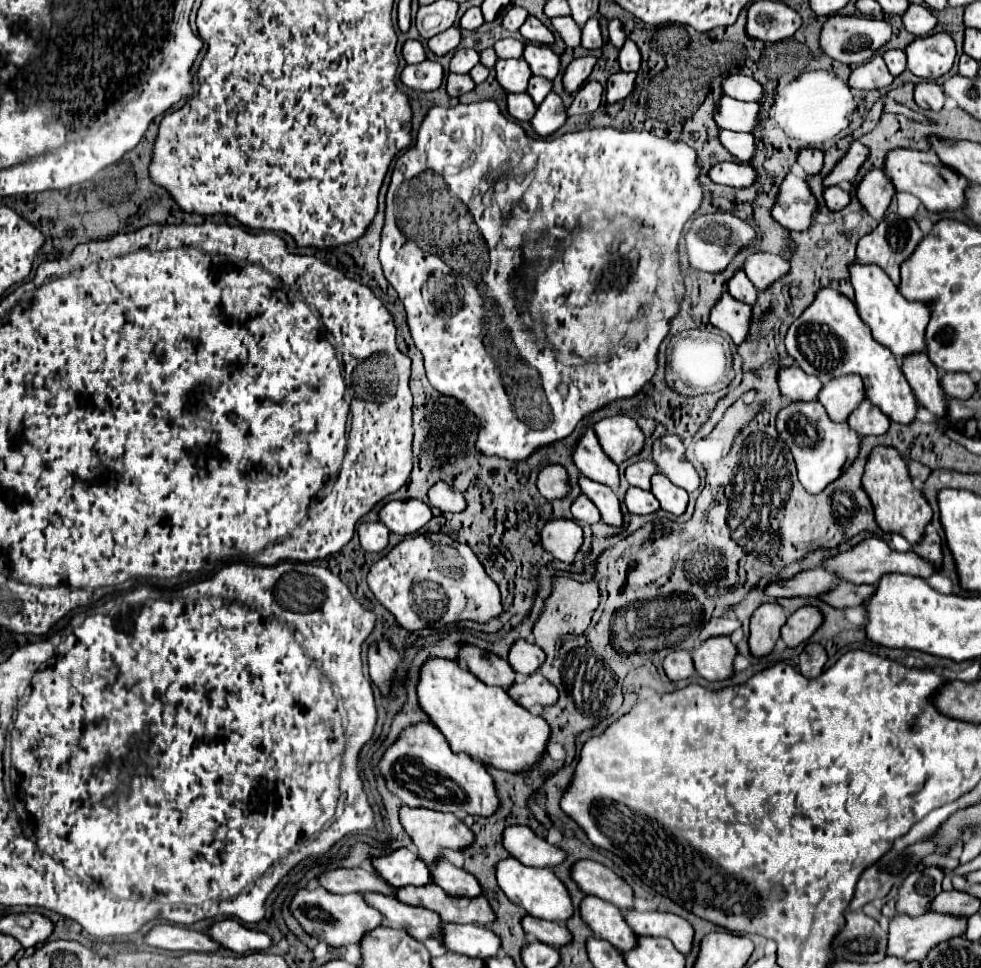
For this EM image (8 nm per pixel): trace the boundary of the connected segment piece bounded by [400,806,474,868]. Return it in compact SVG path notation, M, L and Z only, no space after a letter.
M404 806L400 810L400 820L406 832L410 834L412 842L418 848L418 856L428 864L428 868L434 868L434 864L442 858L442 850L466 850L474 842L474 832L454 814L442 814L428 808L408 808Z

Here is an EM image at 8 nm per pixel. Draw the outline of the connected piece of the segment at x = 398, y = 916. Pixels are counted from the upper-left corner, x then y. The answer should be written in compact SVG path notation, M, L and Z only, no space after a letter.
M368 894L364 898L368 900L368 904L372 904L376 910L384 914L388 926L396 930L404 930L420 942L436 940L438 944L442 944L444 922L436 912L420 908L420 906L408 906L396 898L380 896L380 894Z

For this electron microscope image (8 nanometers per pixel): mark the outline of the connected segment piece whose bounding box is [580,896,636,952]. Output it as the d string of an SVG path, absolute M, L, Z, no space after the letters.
M586 896L582 900L580 912L582 912L584 922L592 928L592 932L596 936L608 940L612 946L620 948L622 952L630 952L636 946L636 938L634 938L636 934L626 924L624 914L618 906L606 902L602 898Z

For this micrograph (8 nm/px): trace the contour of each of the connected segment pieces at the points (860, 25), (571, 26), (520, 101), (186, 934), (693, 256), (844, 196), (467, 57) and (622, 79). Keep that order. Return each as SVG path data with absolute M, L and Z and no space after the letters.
M830 16L828 22L822 28L820 34L820 46L822 50L844 64L864 64L868 62L882 46L886 46L892 38L892 26L884 20L874 20L874 18L856 18L856 16Z
M564 16L564 18L554 18L552 26L560 32L562 40L566 42L566 46L580 46L580 34L582 28L572 20L572 16Z
M526 92L508 94L508 110L516 120L530 120L536 114L536 104Z
M160 924L150 930L144 938L148 946L162 948L162 950L184 950L184 952L218 952L222 946L212 940L208 934L174 926L174 924Z
M716 212L716 214L706 214L706 216L698 216L690 228L690 232L686 234L686 248L688 248L688 258L690 264L698 270L704 272L712 272L712 274L720 274L728 268L728 264L732 262L732 258L746 246L750 246L756 240L756 232L754 228L736 218L730 212Z
M830 186L824 190L824 202L830 210L842 210L850 204L850 192L842 190L840 186Z
M470 48L458 50L450 62L450 72L468 74L478 62L480 62L480 54L476 50L470 50Z
M618 72L610 76L608 86L606 86L606 100L612 104L630 96L634 90L634 80L636 80L634 72Z

